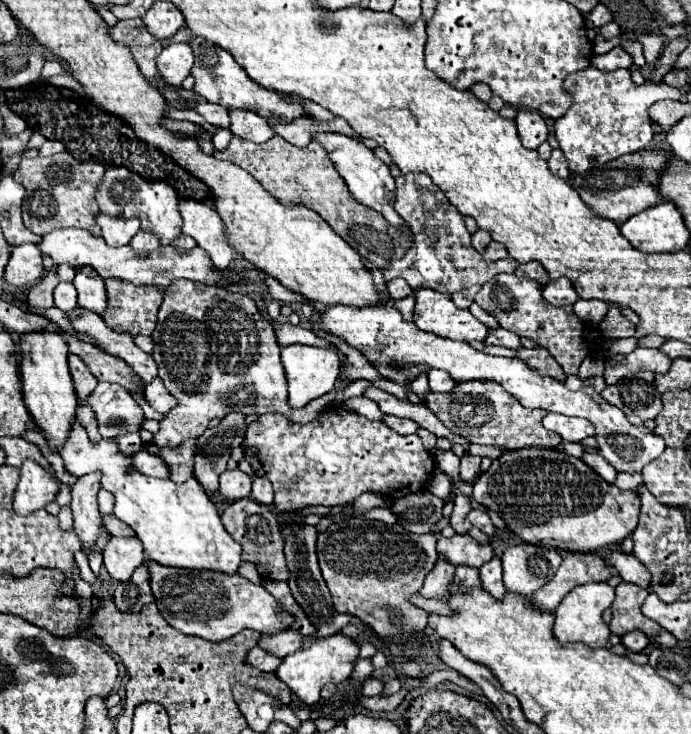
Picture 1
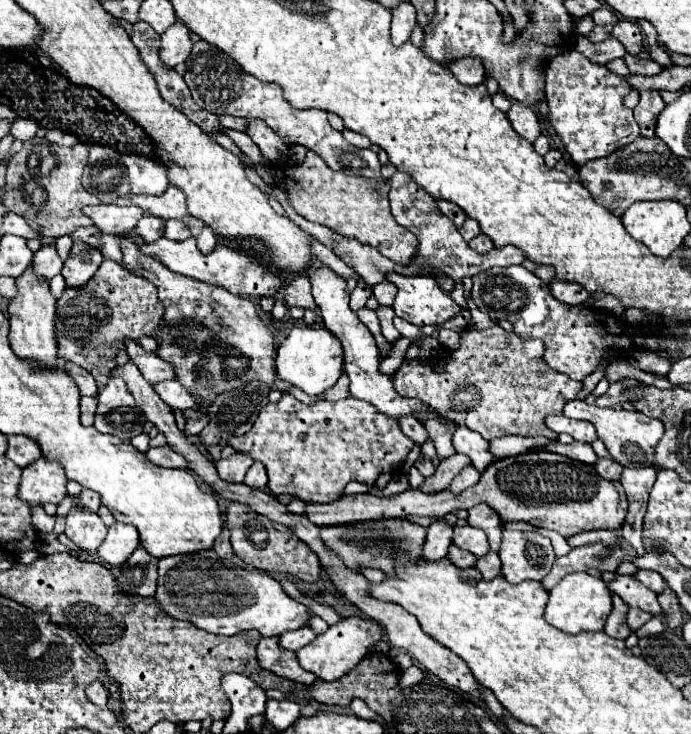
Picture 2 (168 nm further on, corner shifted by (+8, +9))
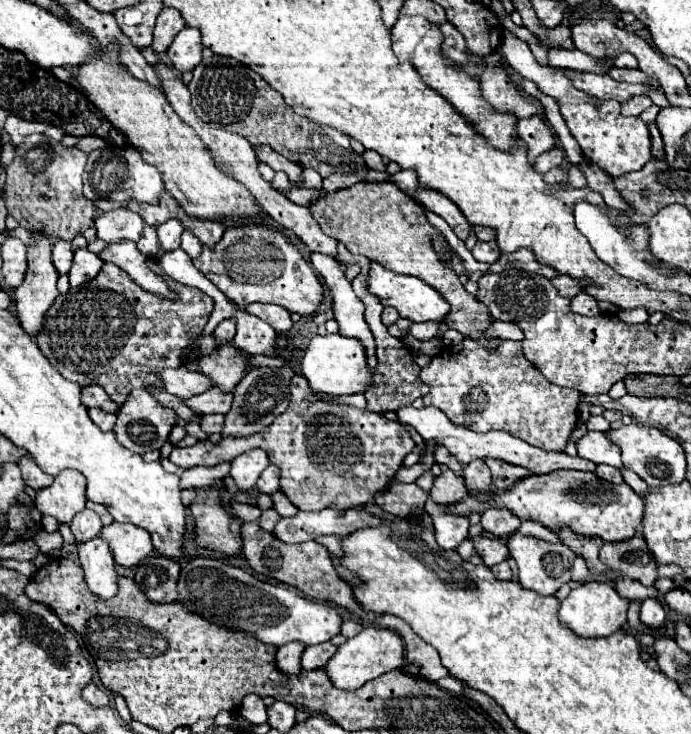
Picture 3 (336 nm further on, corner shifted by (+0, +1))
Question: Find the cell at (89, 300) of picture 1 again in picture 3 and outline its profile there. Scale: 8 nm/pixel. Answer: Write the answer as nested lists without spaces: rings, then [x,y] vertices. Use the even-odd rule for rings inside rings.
[[[78,249],[74,253],[74,263],[72,263],[72,269],[68,273],[70,285],[80,287],[80,285],[92,281],[100,273],[102,265],[104,265],[104,261],[98,255],[90,253],[88,249]]]

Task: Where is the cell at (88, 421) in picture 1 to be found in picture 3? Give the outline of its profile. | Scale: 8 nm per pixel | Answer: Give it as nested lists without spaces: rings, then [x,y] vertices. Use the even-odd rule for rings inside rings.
[[[88,409],[90,413],[90,419],[102,429],[102,431],[112,431],[114,427],[114,421],[116,421],[116,415],[114,413],[106,413],[102,409]]]

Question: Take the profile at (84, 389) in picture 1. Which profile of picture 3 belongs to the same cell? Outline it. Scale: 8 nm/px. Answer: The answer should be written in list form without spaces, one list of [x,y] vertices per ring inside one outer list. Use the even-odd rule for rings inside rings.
[[[88,385],[82,389],[82,403],[86,407],[100,407],[108,413],[116,413],[118,405],[106,395],[106,391],[100,385]]]

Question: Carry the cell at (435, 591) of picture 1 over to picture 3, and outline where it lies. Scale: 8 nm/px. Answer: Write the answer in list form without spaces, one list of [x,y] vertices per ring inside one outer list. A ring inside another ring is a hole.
[[[429,497],[425,503],[425,511],[434,521],[434,531],[436,531],[436,541],[440,549],[450,551],[456,549],[464,539],[468,539],[468,519],[466,517],[456,517],[450,513],[444,513],[444,505],[436,505]]]

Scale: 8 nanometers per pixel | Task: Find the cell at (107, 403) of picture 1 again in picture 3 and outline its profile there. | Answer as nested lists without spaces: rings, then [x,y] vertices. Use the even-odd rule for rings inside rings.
[[[134,389],[116,413],[114,435],[116,435],[116,441],[120,445],[142,455],[146,451],[160,449],[162,443],[168,439],[168,433],[176,425],[176,421],[178,421],[176,413],[172,409],[162,407],[146,389]]]

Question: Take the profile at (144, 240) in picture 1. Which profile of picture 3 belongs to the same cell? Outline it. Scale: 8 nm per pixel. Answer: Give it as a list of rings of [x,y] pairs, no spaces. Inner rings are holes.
[[[170,219],[170,221],[162,223],[162,225],[158,225],[156,231],[158,231],[158,243],[160,243],[162,251],[172,251],[172,249],[180,247],[180,235],[184,231],[180,221]]]

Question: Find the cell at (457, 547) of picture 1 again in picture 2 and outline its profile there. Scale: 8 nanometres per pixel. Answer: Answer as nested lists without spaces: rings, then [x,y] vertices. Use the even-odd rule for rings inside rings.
[[[470,525],[454,527],[454,545],[458,545],[464,551],[474,553],[476,557],[484,557],[490,551],[486,533],[476,527],[470,527]]]

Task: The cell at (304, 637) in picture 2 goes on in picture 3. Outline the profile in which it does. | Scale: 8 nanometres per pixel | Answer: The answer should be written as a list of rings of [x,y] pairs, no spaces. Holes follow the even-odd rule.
[[[330,641],[318,643],[318,645],[308,645],[302,653],[302,667],[304,669],[322,669],[334,651],[336,651],[336,645],[332,645]]]

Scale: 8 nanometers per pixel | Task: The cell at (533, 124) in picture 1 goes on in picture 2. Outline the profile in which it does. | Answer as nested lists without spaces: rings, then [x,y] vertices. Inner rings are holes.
[[[512,103],[512,109],[506,113],[510,125],[514,127],[514,131],[524,137],[526,141],[534,143],[534,139],[540,135],[540,121],[536,117],[536,113],[524,105],[524,103]]]

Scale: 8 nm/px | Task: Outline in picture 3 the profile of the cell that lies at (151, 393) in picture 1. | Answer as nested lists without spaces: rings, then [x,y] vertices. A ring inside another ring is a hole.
[[[212,387],[200,395],[192,395],[184,399],[184,405],[188,405],[198,415],[210,415],[210,413],[228,413],[232,405],[232,393],[222,393],[220,389]]]

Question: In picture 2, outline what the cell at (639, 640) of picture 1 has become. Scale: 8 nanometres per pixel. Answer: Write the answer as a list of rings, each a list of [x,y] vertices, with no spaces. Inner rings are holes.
[[[630,609],[626,617],[628,617],[628,625],[630,625],[634,631],[636,631],[638,627],[642,627],[646,621],[650,621],[650,619],[652,619],[652,615],[644,613],[642,609]]]

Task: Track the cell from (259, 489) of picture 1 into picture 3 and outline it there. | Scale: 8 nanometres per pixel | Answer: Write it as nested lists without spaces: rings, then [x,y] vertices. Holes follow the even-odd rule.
[[[268,465],[268,467],[262,471],[256,487],[258,487],[262,493],[272,495],[272,493],[278,491],[278,479],[280,479],[280,469],[276,469],[274,465]]]

